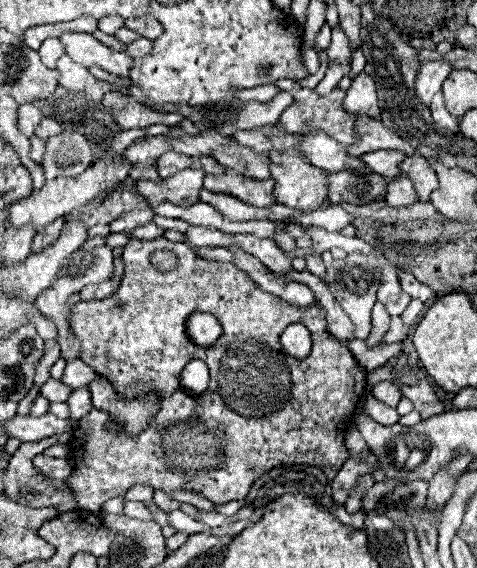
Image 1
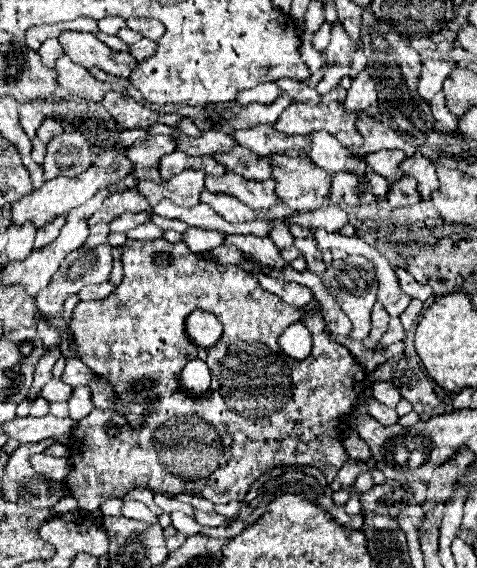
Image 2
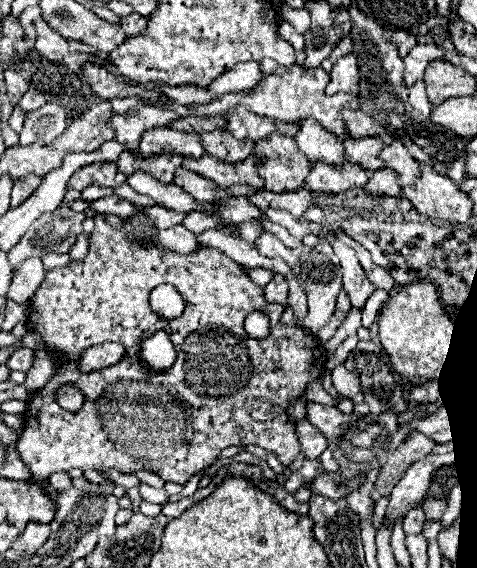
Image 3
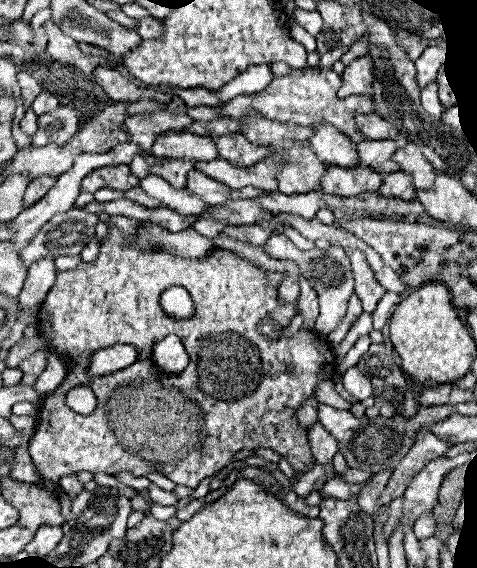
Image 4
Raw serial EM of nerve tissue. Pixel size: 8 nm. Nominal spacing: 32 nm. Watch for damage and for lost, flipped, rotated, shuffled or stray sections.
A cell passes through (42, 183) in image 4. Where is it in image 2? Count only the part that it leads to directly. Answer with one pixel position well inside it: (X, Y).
(45, 237)

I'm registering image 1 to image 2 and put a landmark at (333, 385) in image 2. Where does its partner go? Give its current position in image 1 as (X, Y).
(333, 385)

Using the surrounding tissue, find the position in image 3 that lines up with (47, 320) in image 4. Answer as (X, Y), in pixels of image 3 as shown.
(35, 318)

